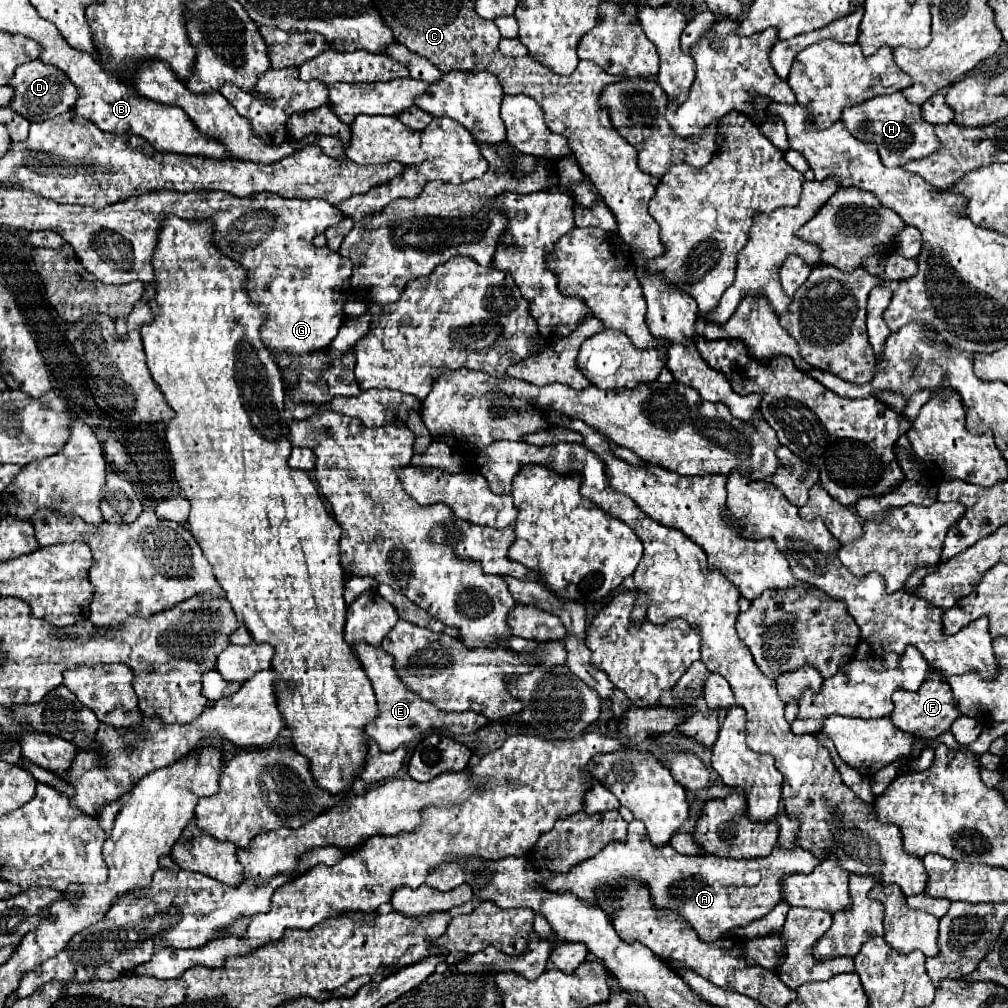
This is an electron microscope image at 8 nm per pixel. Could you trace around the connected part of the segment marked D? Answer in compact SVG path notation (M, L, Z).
M32 60L32 62L18 66L10 84L16 90L16 96L10 102L10 108L14 108L18 114L22 114L30 122L44 122L58 114L64 114L66 110L74 108L74 102L78 98L78 90L70 82L70 78L60 68L42 64L40 60Z

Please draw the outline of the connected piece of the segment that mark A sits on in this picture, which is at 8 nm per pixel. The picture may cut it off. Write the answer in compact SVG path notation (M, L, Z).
M632 820L626 842L610 842L596 856L574 866L568 874L552 874L548 890L572 892L584 902L598 904L596 892L600 886L608 884L614 888L618 880L636 878L648 884L656 908L678 912L704 942L714 942L732 928L748 926L750 922L764 918L782 900L782 878L786 878L786 874L810 874L818 862L820 860L804 848L774 848L770 856L754 860L682 856L670 844L660 848L652 846L642 822Z

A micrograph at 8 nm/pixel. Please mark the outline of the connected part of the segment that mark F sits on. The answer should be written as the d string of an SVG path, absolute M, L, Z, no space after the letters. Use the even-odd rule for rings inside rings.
M928 678L916 694L906 690L896 690L892 700L894 700L894 710L890 714L890 720L894 722L894 726L902 732L910 732L926 740L936 740L940 734L950 730L956 718L962 716L958 706L954 706L954 696L948 682L942 678Z

